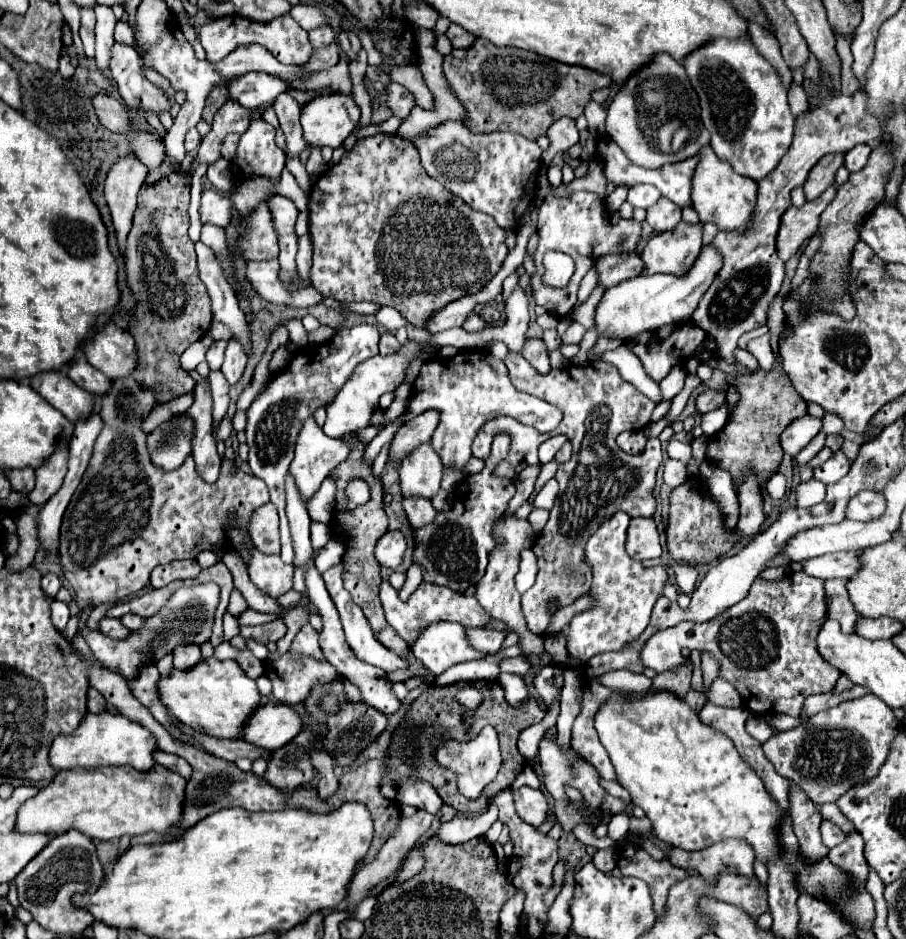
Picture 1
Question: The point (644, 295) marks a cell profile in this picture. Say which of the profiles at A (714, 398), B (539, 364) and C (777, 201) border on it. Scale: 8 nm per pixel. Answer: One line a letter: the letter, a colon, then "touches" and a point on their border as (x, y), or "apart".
A: apart
B: apart
C: touches (710, 284)

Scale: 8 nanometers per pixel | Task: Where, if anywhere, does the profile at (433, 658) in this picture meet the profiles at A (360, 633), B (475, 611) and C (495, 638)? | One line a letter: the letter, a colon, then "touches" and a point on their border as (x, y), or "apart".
A: touches (422, 664)
B: touches (438, 620)
C: touches (469, 643)

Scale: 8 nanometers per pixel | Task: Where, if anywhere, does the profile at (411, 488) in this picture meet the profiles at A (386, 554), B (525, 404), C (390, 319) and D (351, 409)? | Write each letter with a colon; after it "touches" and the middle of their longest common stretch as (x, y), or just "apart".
A: apart
B: touches (437, 454)
C: apart
D: apart

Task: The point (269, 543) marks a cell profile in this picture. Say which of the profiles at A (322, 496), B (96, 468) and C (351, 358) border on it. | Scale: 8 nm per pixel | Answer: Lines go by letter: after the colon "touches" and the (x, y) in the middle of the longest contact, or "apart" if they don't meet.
A: apart
B: touches (250, 536)
C: touches (279, 525)

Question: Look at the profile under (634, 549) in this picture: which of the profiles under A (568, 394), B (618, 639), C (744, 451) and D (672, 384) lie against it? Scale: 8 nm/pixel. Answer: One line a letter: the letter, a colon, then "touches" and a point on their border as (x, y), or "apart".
A: touches (642, 516)
B: touches (625, 543)
C: apart
D: apart

